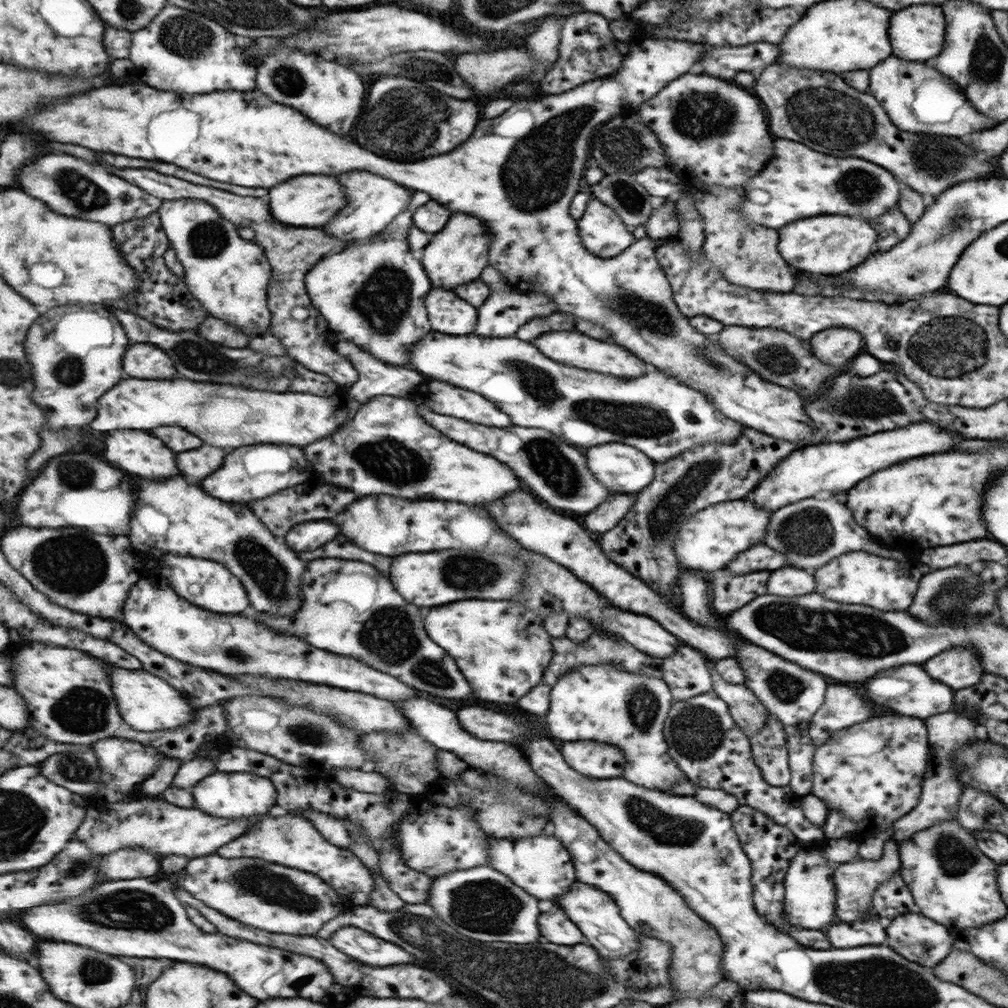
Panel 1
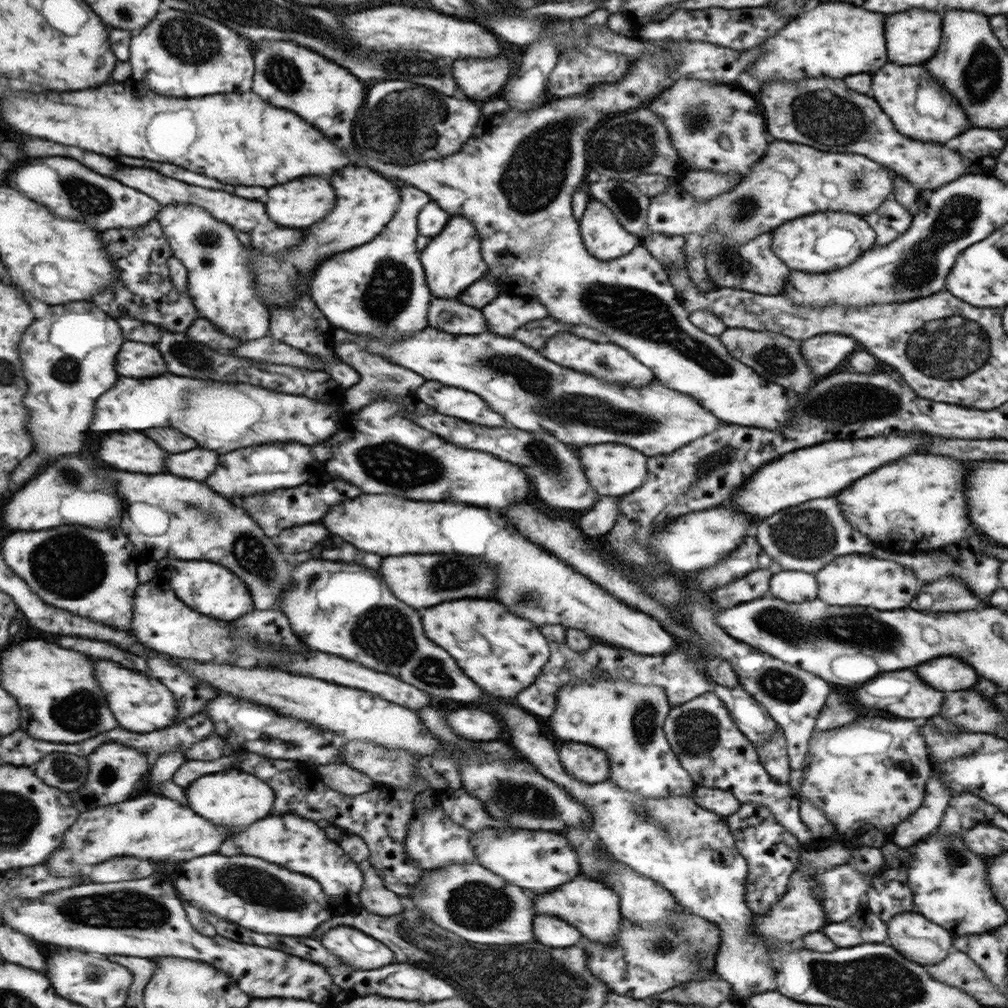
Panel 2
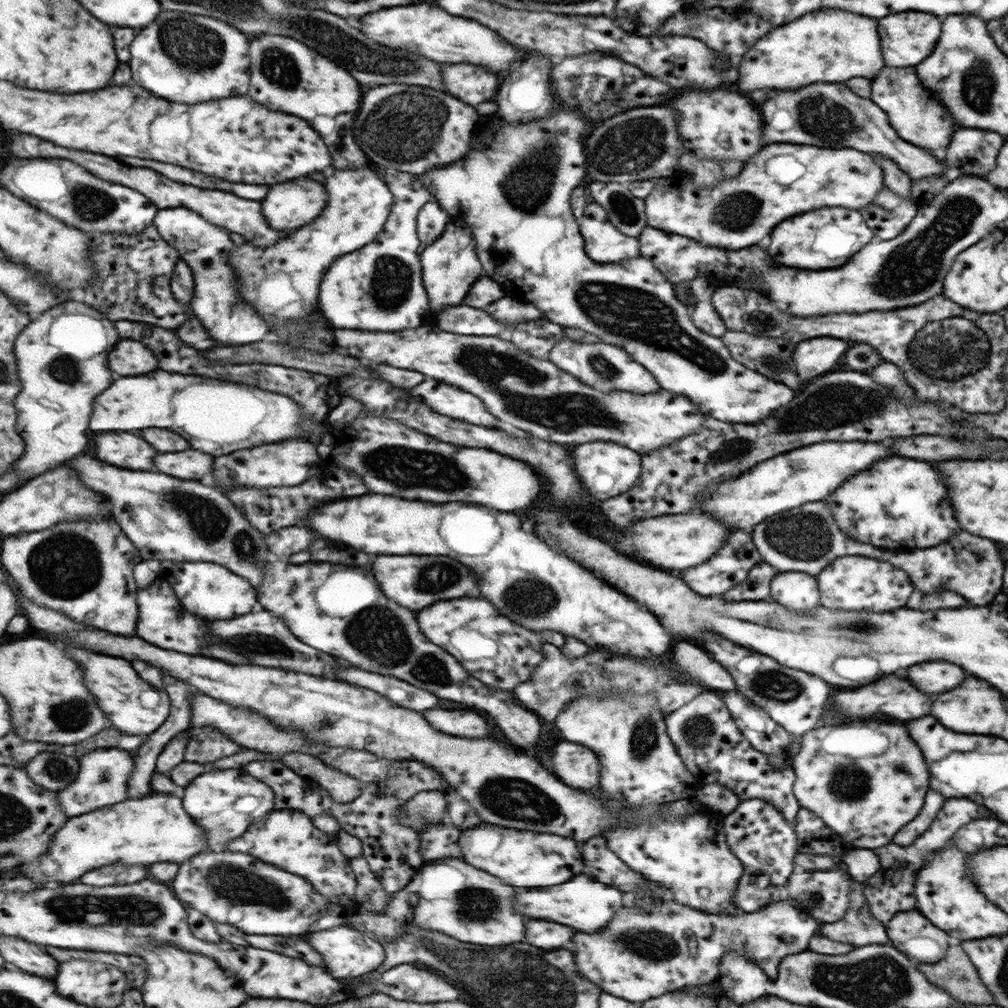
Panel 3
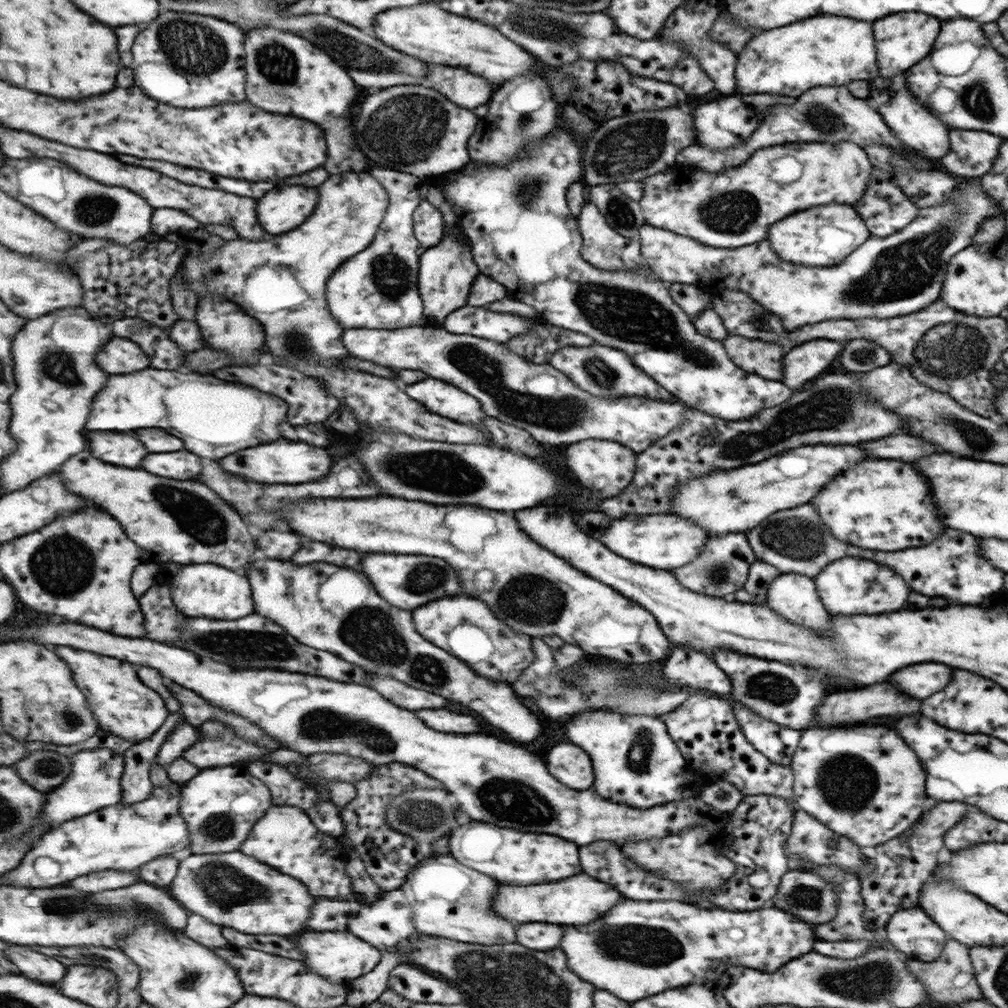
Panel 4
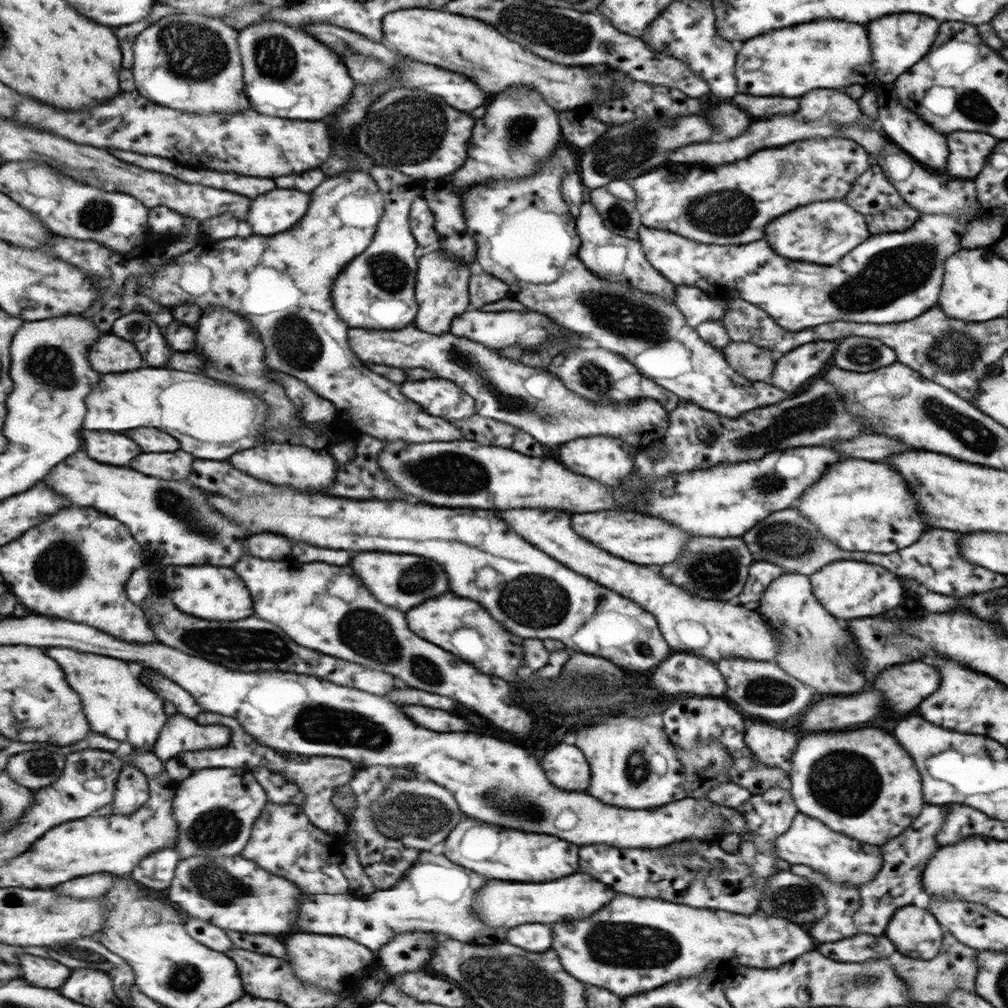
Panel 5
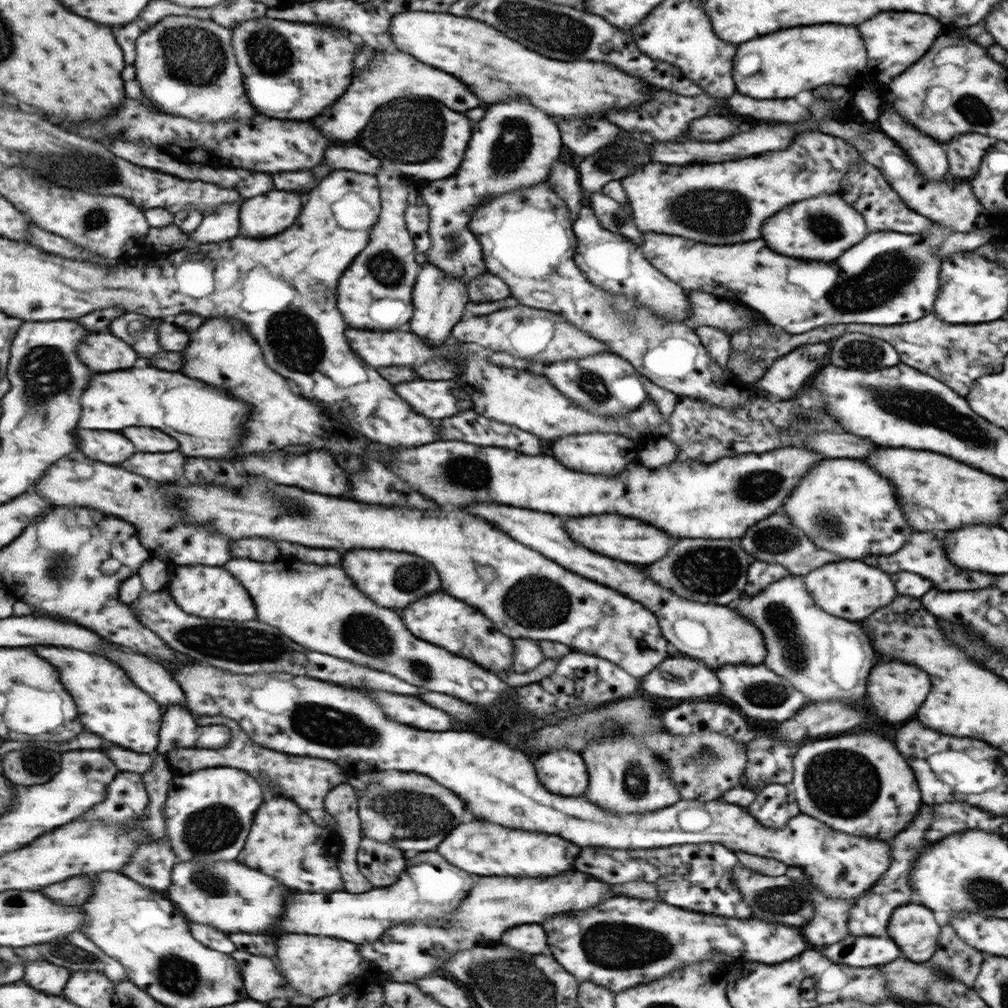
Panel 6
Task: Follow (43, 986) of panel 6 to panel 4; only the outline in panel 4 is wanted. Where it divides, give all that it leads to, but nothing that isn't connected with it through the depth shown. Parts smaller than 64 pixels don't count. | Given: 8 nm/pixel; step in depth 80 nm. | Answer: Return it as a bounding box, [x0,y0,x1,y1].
[7,946,67,984]

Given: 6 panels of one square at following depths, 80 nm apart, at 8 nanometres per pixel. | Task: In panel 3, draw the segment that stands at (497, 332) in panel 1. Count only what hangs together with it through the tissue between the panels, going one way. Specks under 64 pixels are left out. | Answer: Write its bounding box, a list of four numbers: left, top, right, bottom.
[486,296,542,328]

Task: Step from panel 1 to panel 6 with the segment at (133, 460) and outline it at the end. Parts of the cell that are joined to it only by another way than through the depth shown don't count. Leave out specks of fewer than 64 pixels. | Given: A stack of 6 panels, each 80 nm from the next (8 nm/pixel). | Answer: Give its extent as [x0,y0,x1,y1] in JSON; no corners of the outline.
[79,428,137,464]

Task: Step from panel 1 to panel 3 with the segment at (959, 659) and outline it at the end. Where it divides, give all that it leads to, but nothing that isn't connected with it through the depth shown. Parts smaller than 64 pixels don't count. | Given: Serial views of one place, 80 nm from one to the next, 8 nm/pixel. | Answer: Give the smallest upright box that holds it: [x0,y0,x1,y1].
[905,661,966,694]

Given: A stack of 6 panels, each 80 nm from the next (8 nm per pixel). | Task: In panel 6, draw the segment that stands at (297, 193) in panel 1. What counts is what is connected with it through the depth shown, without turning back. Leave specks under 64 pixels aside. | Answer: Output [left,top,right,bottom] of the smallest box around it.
[240,190,303,238]

